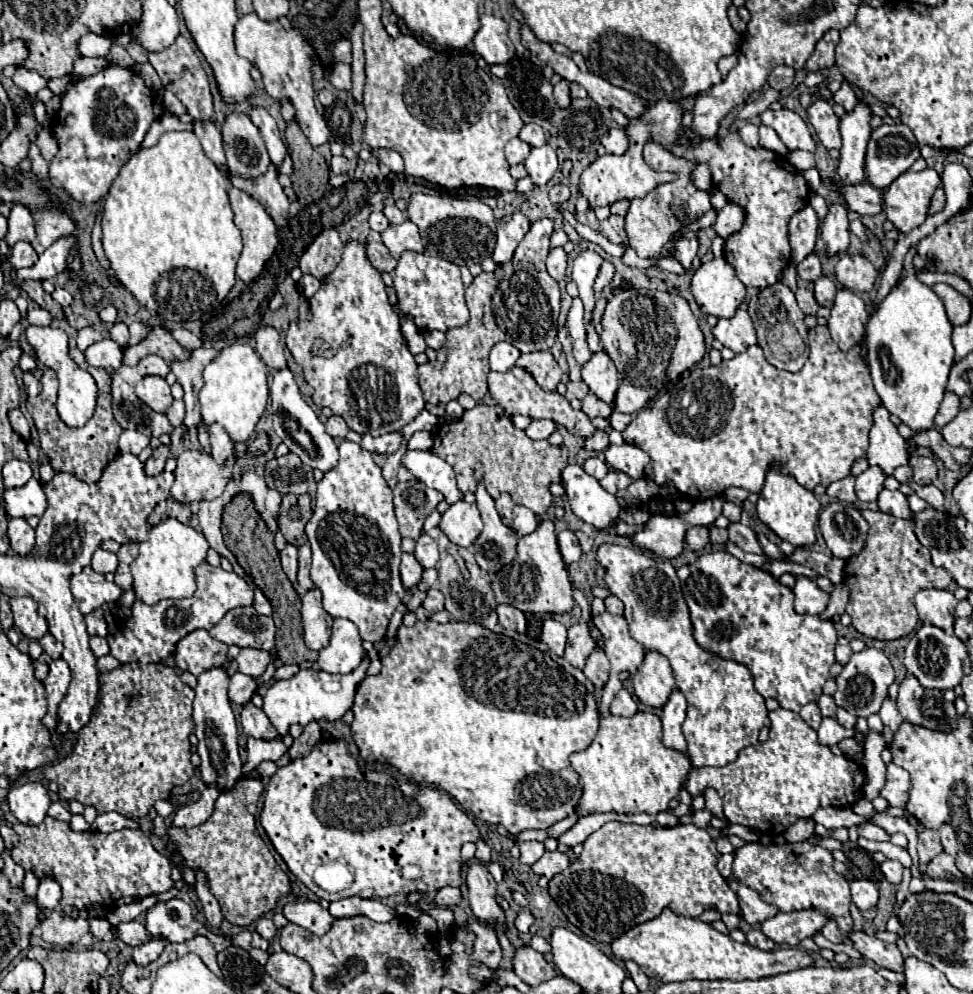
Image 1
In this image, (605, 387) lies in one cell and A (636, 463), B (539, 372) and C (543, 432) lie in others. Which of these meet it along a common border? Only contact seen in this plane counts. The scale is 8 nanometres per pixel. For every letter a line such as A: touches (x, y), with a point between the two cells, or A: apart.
A: apart
B: apart
C: apart

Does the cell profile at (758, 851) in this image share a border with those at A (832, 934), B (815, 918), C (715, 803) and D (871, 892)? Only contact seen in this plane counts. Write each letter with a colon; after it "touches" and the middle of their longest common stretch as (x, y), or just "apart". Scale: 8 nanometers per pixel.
A: touches (837, 926)
B: touches (806, 909)
C: apart
D: touches (850, 892)

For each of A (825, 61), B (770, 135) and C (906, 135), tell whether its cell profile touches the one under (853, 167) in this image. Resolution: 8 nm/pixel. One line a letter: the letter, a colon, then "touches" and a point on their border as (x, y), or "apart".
A: apart
B: apart
C: touches (865, 153)

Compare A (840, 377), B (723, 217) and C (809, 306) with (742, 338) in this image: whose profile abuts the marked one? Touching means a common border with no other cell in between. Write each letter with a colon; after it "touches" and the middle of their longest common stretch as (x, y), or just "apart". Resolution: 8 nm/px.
A: touches (746, 349)
B: apart
C: apart

